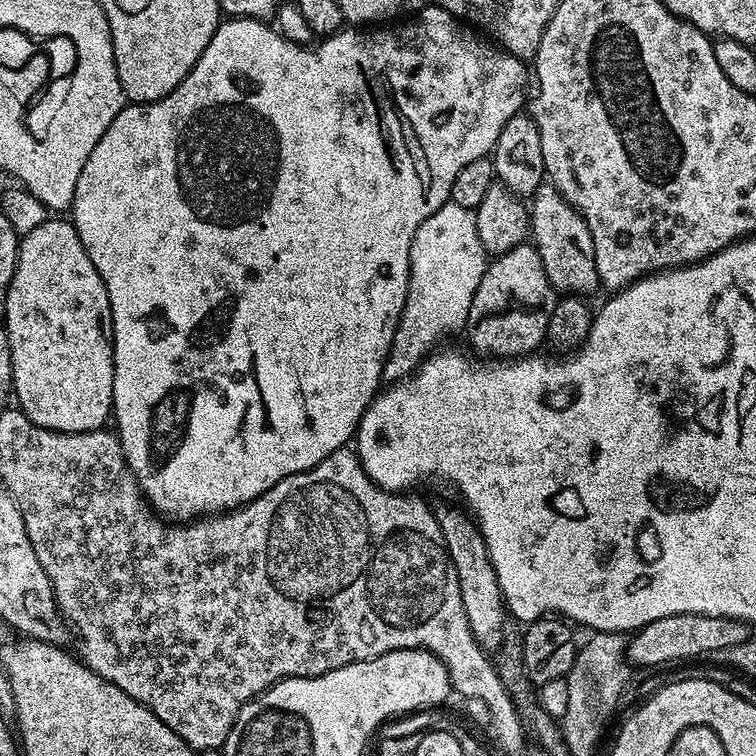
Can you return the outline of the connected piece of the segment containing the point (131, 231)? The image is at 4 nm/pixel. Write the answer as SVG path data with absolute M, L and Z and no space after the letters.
M425 6L415 13L411 20L412 24L404 24L401 28L376 26L371 30L357 30L355 27L348 26L330 37L321 39L315 46L305 46L282 38L282 34L277 32L271 23L243 18L225 19L210 38L210 46L202 50L202 58L198 58L198 62L190 70L190 74L186 74L184 81L170 94L166 94L166 98L149 104L129 103L121 108L114 122L106 126L106 134L98 138L98 146L90 150L90 158L86 158L86 166L82 166L82 174L75 188L72 189L70 197L70 203L72 203L70 222L76 227L78 238L82 238L82 246L86 246L86 254L90 254L90 262L94 262L106 286L106 294L110 298L112 307L114 424L116 420L114 431L120 437L120 452L128 463L128 469L136 477L141 496L151 504L153 512L159 514L165 521L191 522L209 514L230 512L241 508L254 498L266 494L266 490L282 482L282 478L290 478L294 474L318 466L318 462L334 454L334 450L345 447L355 437L362 414L382 388L384 363L388 357L390 342L394 338L394 330L406 306L406 294L410 282L410 246L418 226L422 226L422 222L426 222L426 218L430 218L434 210L449 203L454 178L458 178L458 170L462 170L462 166L467 166L469 162L488 156L492 147L498 142L498 134L502 134L502 126L506 126L506 122L510 122L510 118L514 118L514 114L525 107L526 97L529 95L528 84L530 88L530 72L529 69L528 72L524 69L527 68L525 61L510 55L495 43L481 38L467 23L461 22L457 17L441 8Z

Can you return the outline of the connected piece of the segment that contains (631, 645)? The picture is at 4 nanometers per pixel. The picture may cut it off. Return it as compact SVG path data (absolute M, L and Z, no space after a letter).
M672 614L670 618L658 618L639 629L627 641L627 661L637 668L656 668L659 664L676 664L679 660L696 660L699 656L711 657L726 646L738 646L750 638L750 628L745 621L731 620L725 616L702 614Z

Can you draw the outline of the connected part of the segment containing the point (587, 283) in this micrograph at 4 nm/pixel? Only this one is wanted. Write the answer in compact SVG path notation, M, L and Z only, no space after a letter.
M545 182L530 198L530 236L540 249L542 266L546 266L546 278L560 294L589 294L601 287L594 262L594 238L590 238L590 226L582 214L557 190L556 185Z

